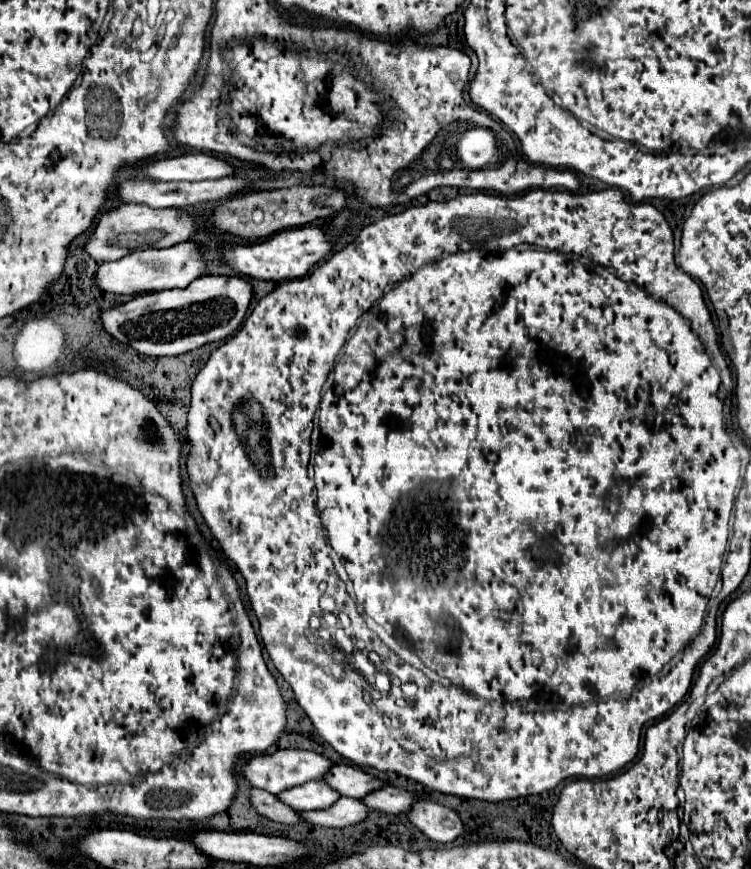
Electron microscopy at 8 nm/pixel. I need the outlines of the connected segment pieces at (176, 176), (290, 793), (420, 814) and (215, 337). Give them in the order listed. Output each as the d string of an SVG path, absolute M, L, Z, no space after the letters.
M198 152L152 162L146 166L146 174L154 180L202 180L202 178L224 178L206 174L236 174L236 166L218 156Z
M316 780L306 782L304 786L294 786L292 790L284 790L282 794L278 794L278 798L288 806L292 806L294 810L308 812L308 810L326 810L340 798L340 794L336 794L336 790L332 790L324 780Z
M432 800L416 802L408 812L408 818L430 840L440 844L450 844L464 832L464 822L460 816L452 808Z
M202 276L186 288L148 292L102 314L104 330L146 356L180 356L230 336L244 320L252 286L242 276Z

